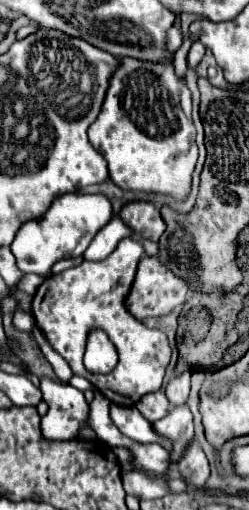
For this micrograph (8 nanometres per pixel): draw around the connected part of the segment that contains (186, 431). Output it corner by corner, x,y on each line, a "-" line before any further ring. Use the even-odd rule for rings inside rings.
178,406
168,412
162,420
154,422
156,434
172,442
172,454
170,454
170,464
176,464
190,442
194,440
194,424
192,424
192,412
188,406

